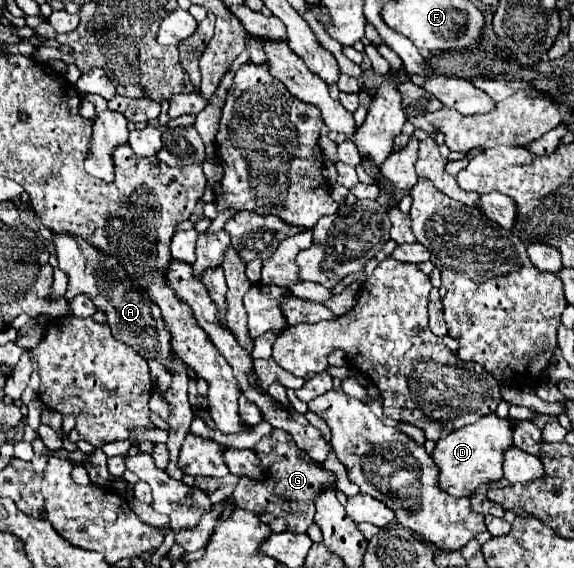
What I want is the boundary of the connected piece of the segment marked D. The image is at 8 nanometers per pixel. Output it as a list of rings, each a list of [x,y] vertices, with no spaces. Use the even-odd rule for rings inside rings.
[[[492,412],[482,416],[478,422],[440,438],[432,452],[432,460],[440,468],[440,486],[452,496],[470,496],[480,484],[488,484],[488,480],[500,480],[504,476],[504,452],[514,446],[514,428],[516,424],[512,418],[500,418]]]

